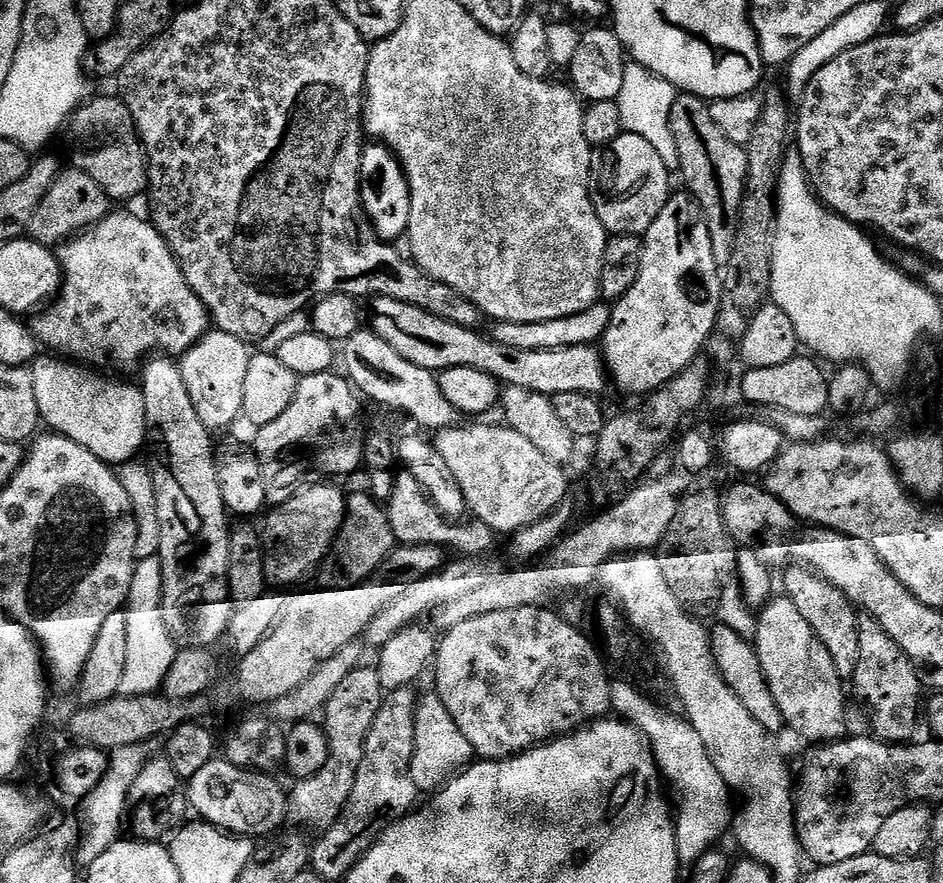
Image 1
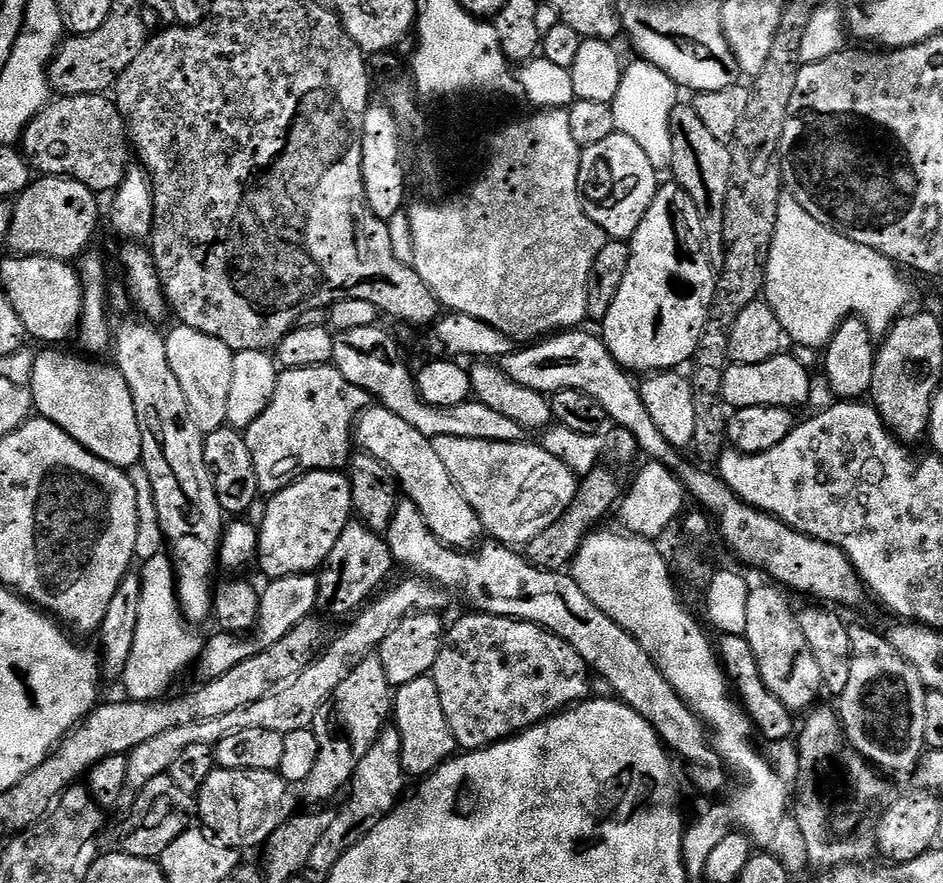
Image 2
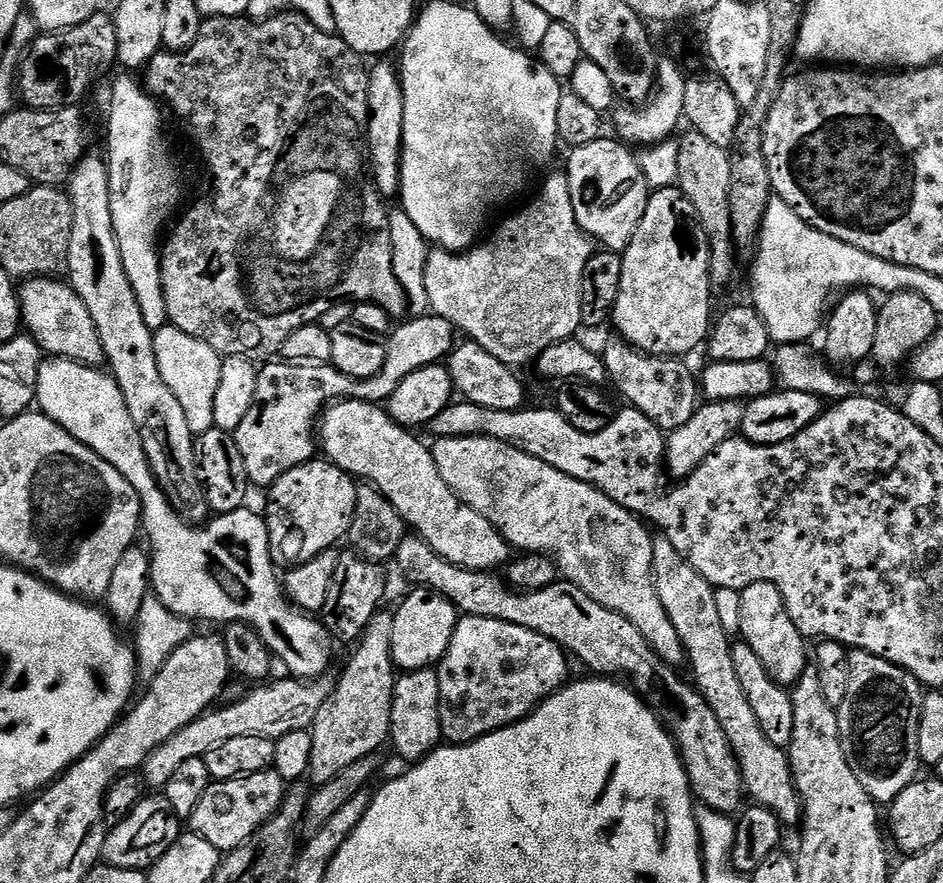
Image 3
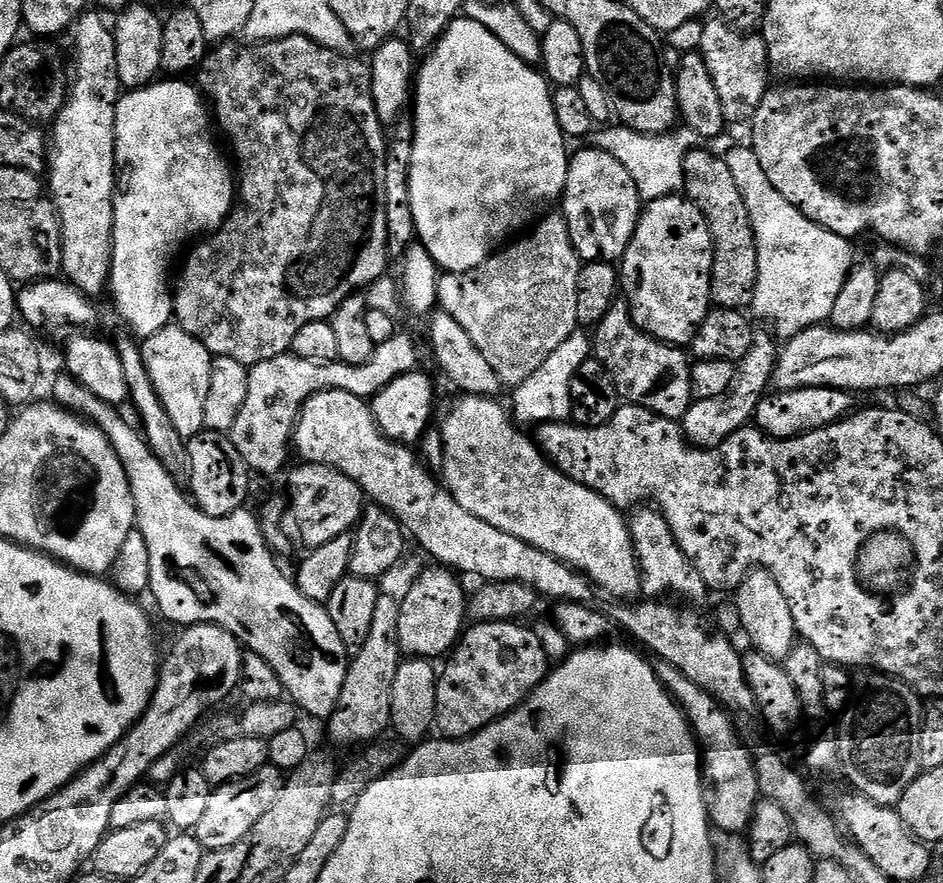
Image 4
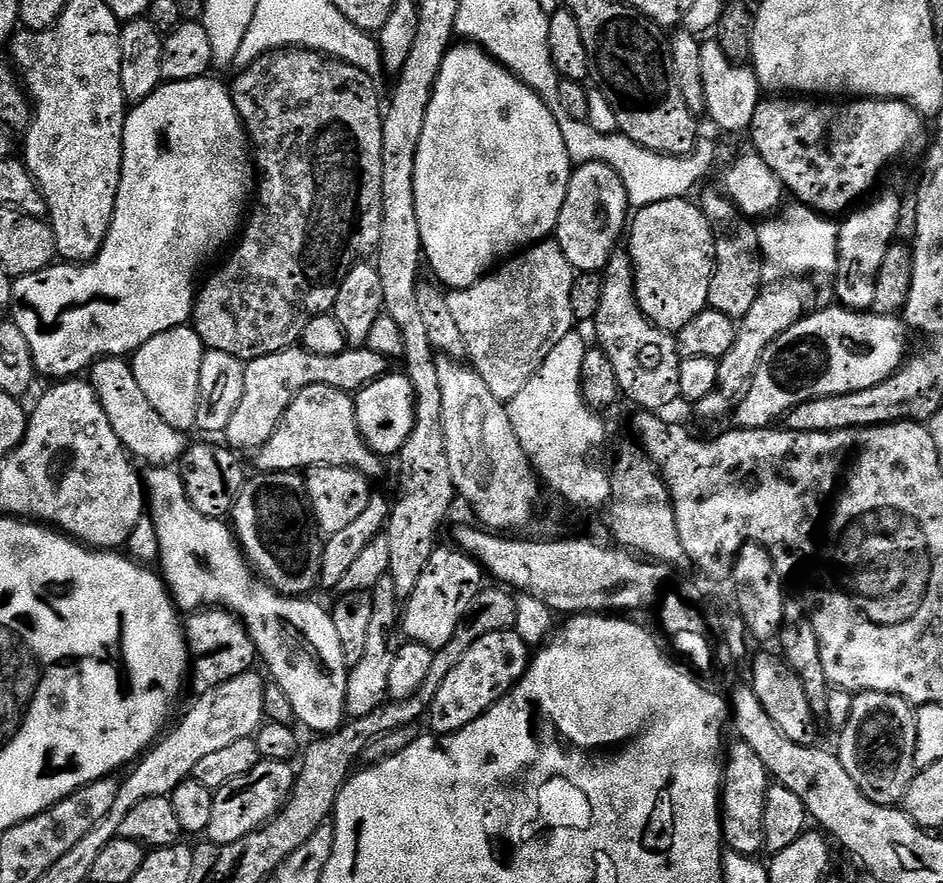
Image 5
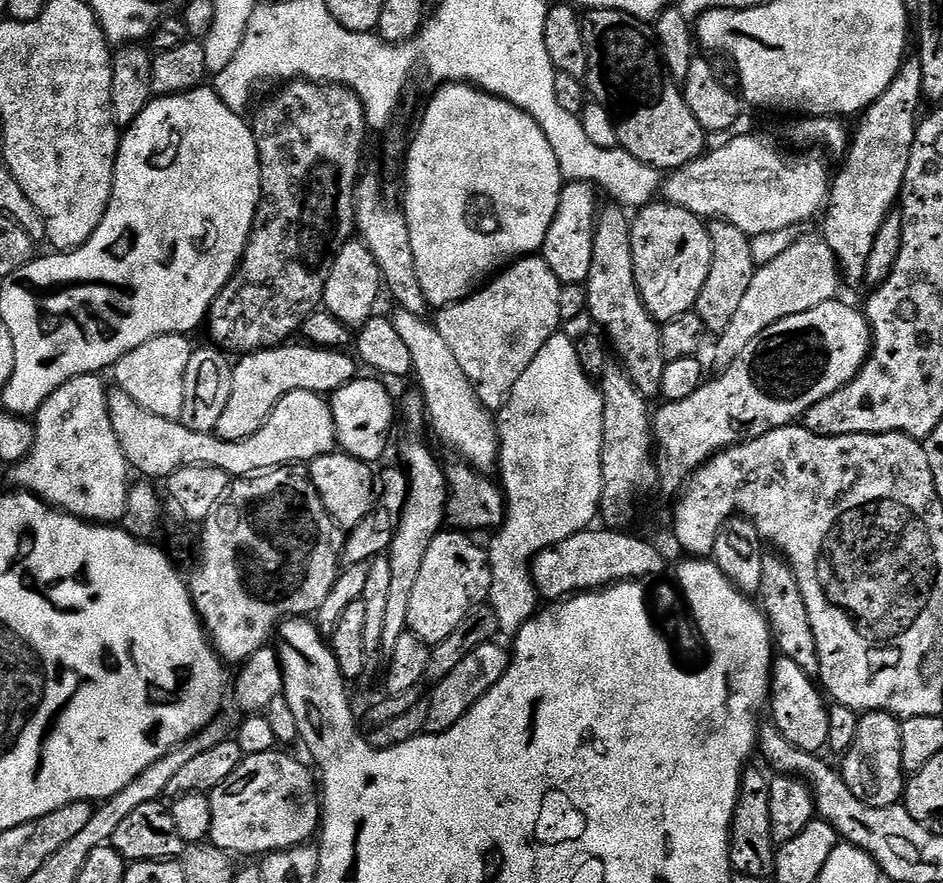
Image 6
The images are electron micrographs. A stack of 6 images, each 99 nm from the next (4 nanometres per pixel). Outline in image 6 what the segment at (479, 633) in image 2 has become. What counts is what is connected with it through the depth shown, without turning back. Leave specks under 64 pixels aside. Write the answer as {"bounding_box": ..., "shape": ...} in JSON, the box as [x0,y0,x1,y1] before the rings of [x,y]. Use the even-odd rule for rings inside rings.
{"bounding_box":[426,643,510,736],"shape":[[[496,643],[480,644],[478,650],[474,650],[474,654],[466,654],[466,658],[458,662],[456,669],[450,670],[450,674],[446,674],[446,678],[442,678],[442,682],[438,682],[431,689],[432,692],[426,700],[428,705],[426,729],[431,735],[437,736],[454,727],[496,685],[498,678],[506,674],[510,663],[510,652],[509,649],[506,650]]]}

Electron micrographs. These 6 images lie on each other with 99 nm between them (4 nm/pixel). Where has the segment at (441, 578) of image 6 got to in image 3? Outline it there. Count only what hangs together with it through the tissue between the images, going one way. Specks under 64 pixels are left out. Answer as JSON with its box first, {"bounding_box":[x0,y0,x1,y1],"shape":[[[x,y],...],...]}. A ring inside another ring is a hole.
{"bounding_box":[390,587,458,673],"shape":[[[413,587],[411,591],[412,593],[401,602],[400,609],[392,612],[394,631],[390,633],[390,650],[392,651],[392,661],[396,663],[396,667],[401,673],[423,668],[435,669],[450,646],[450,638],[454,634],[458,619],[456,608],[442,594],[432,592],[428,588]]]}

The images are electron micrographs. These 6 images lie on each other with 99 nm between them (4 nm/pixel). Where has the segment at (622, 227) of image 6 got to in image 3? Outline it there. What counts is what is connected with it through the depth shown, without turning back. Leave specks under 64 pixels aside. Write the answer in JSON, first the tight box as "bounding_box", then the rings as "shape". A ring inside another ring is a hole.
{"bounding_box":[602,338,698,433],"shape":[[[615,338],[602,348],[604,368],[607,369],[611,383],[616,383],[627,403],[640,412],[645,412],[665,433],[672,432],[678,426],[686,426],[690,418],[694,418],[698,407],[698,380],[690,369],[684,365],[685,361],[671,356],[651,356],[648,352],[640,352],[629,346],[622,338]]]}

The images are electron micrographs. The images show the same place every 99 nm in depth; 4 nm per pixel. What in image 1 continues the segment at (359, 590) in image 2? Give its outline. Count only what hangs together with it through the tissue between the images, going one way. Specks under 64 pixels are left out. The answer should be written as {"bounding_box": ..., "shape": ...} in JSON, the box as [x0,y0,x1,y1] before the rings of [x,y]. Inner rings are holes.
{"bounding_box":[318,491,397,590],"shape":[[[371,491],[356,492],[347,497],[348,505],[344,511],[344,521],[336,535],[332,551],[324,557],[318,569],[319,587],[330,590],[346,590],[369,580],[382,566],[382,562],[392,549],[397,547],[394,530],[390,530],[390,518],[385,505],[373,498]]]}

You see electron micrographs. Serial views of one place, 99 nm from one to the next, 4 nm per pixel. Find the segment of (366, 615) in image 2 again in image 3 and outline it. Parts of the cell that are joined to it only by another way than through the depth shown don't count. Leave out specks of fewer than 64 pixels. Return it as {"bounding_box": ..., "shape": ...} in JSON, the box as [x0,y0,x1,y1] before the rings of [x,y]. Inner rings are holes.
{"bounding_box":[142,678,333,785],"shape":[[[328,678],[287,679],[273,679],[271,682],[261,683],[253,687],[256,689],[246,693],[241,700],[236,700],[225,708],[213,707],[194,722],[190,722],[190,726],[182,726],[182,730],[178,730],[174,738],[170,738],[162,746],[158,746],[154,754],[150,754],[142,769],[145,781],[149,785],[167,784],[170,777],[177,772],[178,766],[182,766],[182,762],[199,756],[207,757],[210,750],[222,746],[222,742],[230,742],[230,738],[258,736],[276,741],[286,734],[294,734],[294,730],[311,729],[314,718],[318,718],[318,710],[322,710],[322,702],[326,702],[326,698],[333,690],[333,681],[328,681]]]}

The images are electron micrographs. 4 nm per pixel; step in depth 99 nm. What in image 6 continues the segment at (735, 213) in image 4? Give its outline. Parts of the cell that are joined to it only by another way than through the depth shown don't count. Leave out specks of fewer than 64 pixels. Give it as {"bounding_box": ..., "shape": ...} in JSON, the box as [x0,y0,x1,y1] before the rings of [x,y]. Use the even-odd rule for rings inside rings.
{"bounding_box":[694,220,757,334],"shape":[[[714,220],[708,224],[708,233],[712,247],[710,274],[702,285],[702,294],[698,294],[694,311],[702,318],[709,333],[719,334],[726,330],[726,326],[730,326],[738,305],[745,298],[746,290],[750,290],[750,282],[754,278],[757,265],[751,249],[752,237],[738,230],[738,226],[725,220]]]}

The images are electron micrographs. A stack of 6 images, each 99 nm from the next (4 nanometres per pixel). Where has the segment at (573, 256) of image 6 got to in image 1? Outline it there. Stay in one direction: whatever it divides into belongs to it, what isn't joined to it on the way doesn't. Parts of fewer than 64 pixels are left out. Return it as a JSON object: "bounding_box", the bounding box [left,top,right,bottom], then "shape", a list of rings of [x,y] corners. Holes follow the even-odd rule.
{"bounding_box":[588,131,670,237],"shape":[[[623,131],[614,142],[599,149],[592,157],[588,193],[606,231],[614,236],[643,237],[668,201],[668,176],[670,169],[658,158],[654,146],[633,132]]]}

